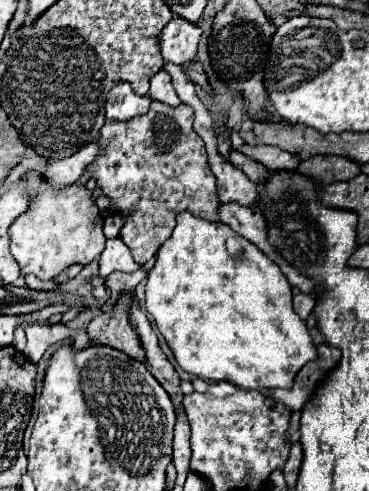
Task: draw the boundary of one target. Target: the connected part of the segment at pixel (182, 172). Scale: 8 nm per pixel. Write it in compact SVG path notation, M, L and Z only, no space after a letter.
M152 101L148 113L128 119L128 121L108 121L100 129L98 143L102 147L102 153L84 169L90 173L100 191L102 197L110 201L110 207L126 215L124 225L120 231L120 239L126 243L126 247L132 251L134 261L138 265L144 265L148 259L154 257L160 243L168 239L176 225L178 211L190 211L196 217L218 221L218 191L216 191L216 175L212 175L212 169L208 165L208 153L204 147L202 137L192 129L194 123L194 111L190 107L170 107L160 101Z

